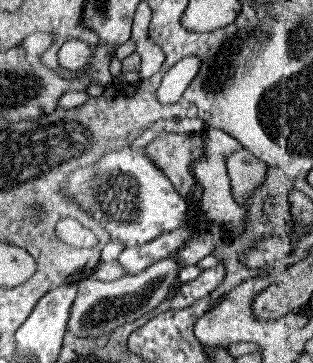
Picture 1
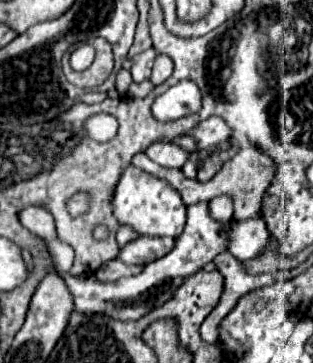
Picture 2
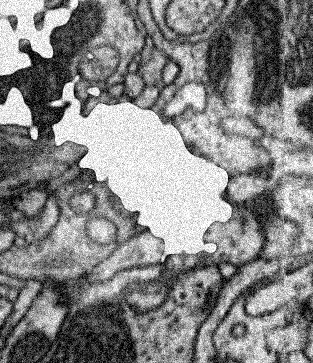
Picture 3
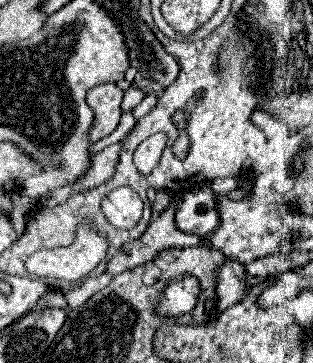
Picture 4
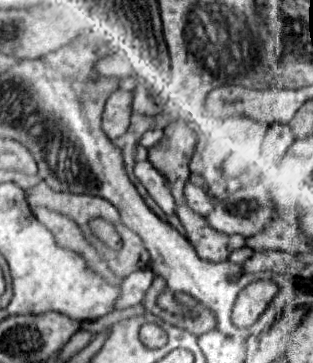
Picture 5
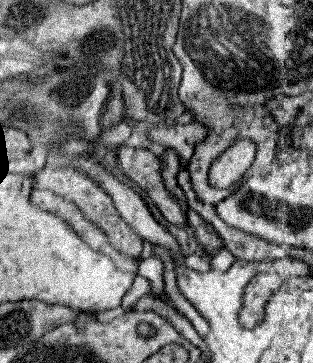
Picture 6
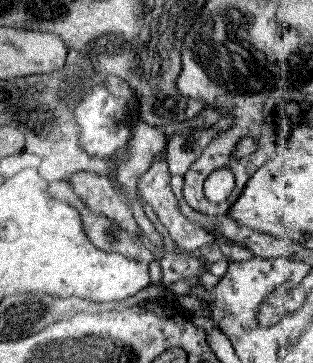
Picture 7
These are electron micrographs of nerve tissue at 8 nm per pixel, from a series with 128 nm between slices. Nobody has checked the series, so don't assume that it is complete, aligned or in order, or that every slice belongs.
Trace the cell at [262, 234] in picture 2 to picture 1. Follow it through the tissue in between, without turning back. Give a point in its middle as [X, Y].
[216, 202]

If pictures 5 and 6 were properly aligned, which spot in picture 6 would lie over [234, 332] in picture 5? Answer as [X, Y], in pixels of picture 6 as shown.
[227, 326]

